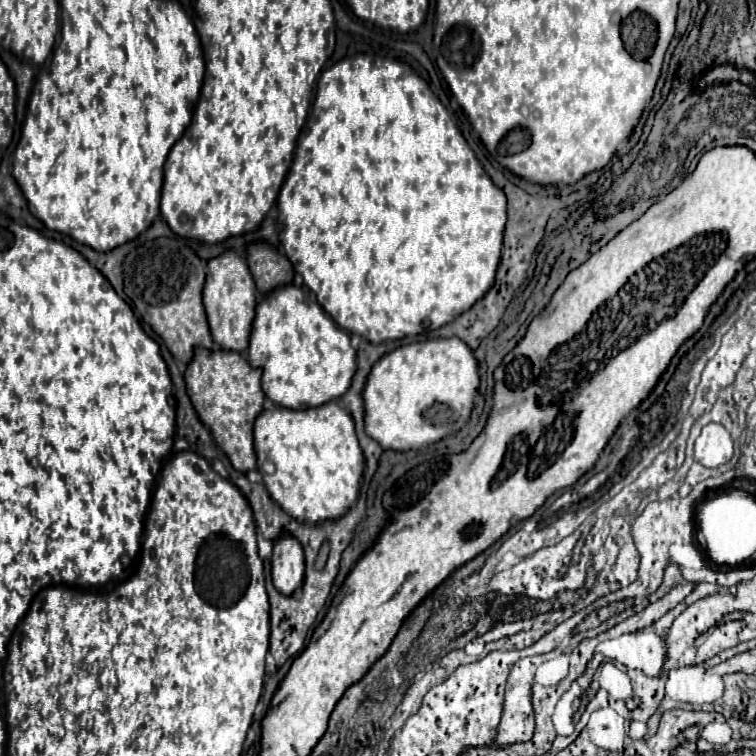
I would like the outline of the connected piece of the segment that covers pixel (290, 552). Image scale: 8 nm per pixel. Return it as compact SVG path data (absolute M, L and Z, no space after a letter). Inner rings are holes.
M283 535L273 545L273 585L283 595L293 595L305 577L305 557L299 541L291 535Z

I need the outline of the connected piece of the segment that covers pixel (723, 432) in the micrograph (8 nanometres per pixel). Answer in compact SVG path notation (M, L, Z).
M709 423L703 427L695 441L695 461L705 467L717 469L729 463L733 457L733 439L729 431L719 423Z

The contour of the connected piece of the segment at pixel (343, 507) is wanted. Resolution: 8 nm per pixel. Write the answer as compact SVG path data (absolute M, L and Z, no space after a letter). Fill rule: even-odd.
M335 401L301 411L283 409L283 407L277 407L273 411L263 411L255 419L255 451L257 451L257 459L259 459L257 463L261 467L263 483L269 495L283 507L283 511L287 511L287 515L291 515L301 523L309 521L317 525L325 521L337 521L359 499L365 459L355 435L355 425L351 415L345 409L341 409ZM267 463L273 465L273 473L265 469Z

